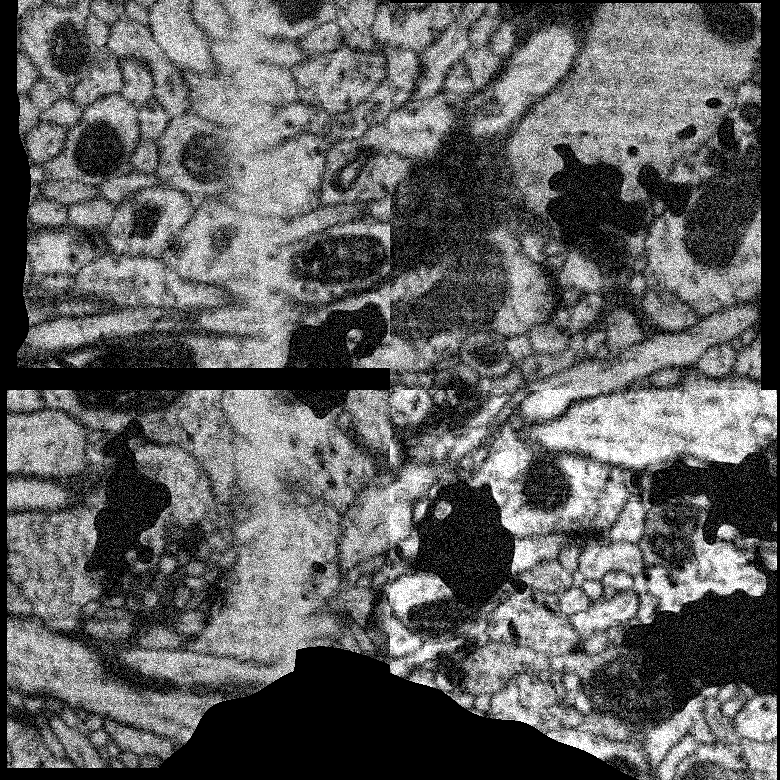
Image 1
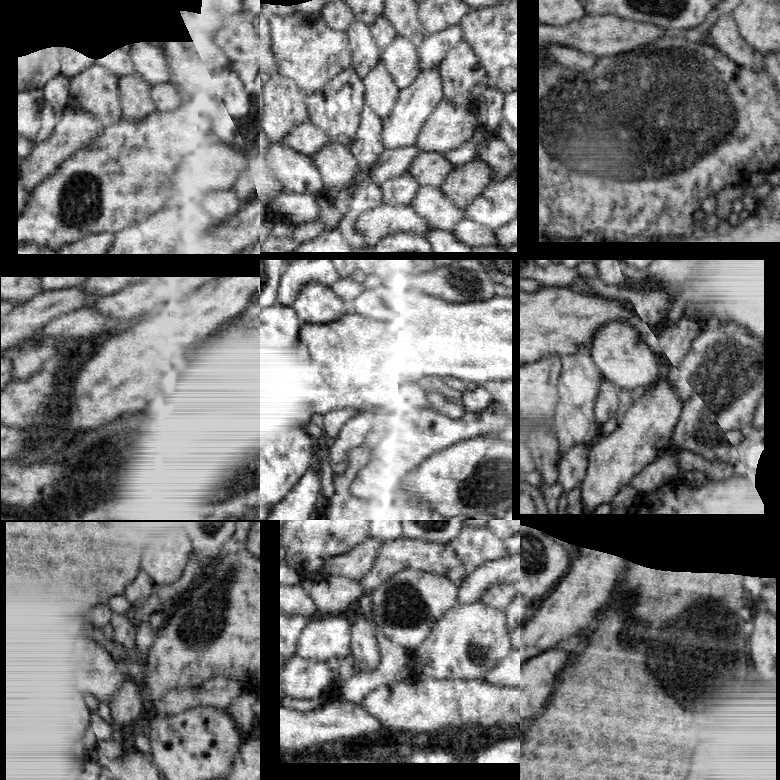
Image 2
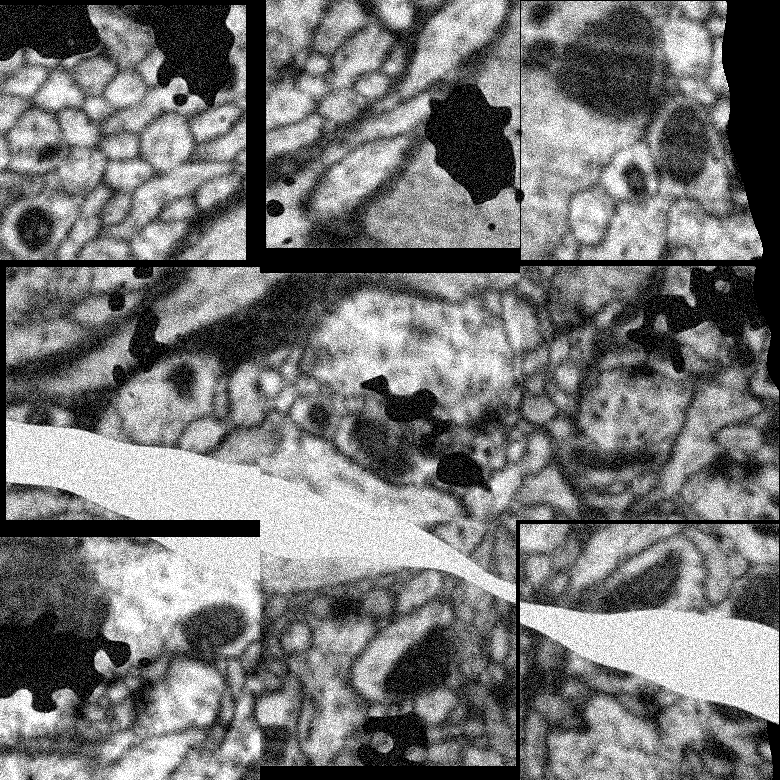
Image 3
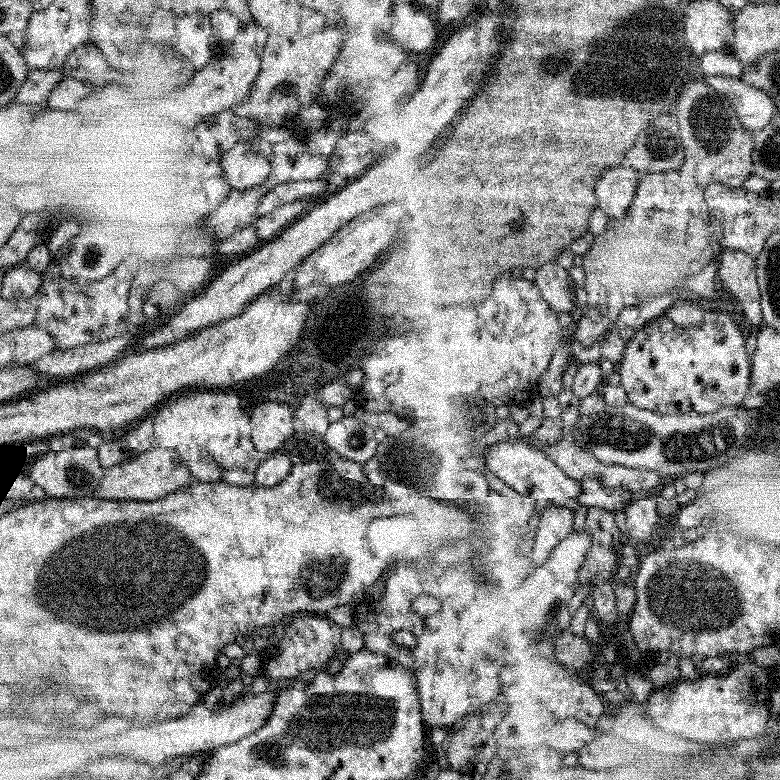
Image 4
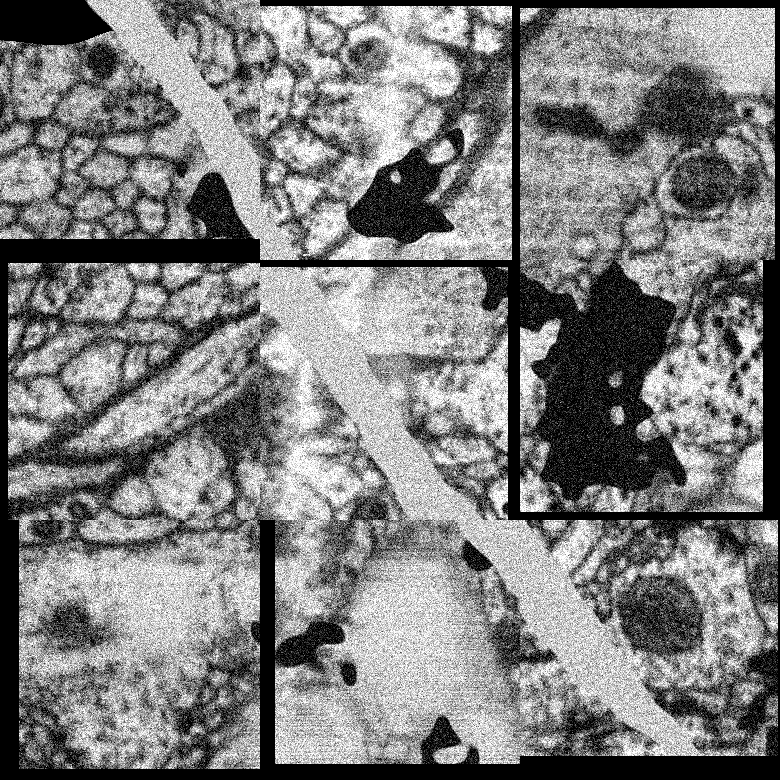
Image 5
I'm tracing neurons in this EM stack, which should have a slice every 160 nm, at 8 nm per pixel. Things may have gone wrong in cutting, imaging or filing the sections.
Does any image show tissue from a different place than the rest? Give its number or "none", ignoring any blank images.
none

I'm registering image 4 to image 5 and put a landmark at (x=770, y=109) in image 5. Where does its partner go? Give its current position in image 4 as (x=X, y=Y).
(x=730, y=61)

